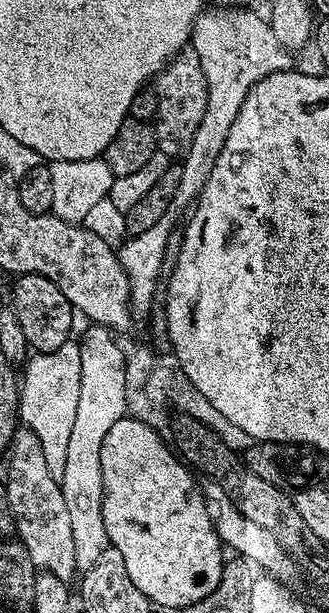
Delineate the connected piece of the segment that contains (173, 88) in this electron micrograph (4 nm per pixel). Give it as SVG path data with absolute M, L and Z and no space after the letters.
M183 50L166 64L165 69L155 77L157 117L152 126L157 139L157 150L170 158L181 158L191 146L195 130L207 109L208 86L200 68L199 58L192 50Z

